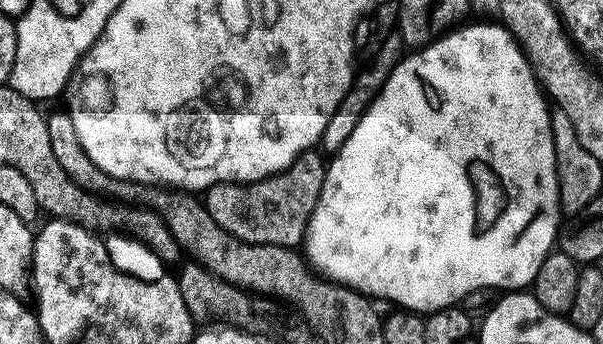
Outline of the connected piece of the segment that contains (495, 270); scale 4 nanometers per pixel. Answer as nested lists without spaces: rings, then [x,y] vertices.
[[[496,23],[489,24],[463,24],[432,44],[423,45],[420,51],[403,56],[381,89],[374,94],[374,100],[362,112],[362,118],[356,123],[352,135],[348,135],[348,139],[331,156],[334,158],[329,158],[318,202],[314,204],[304,230],[304,257],[309,268],[319,278],[335,285],[345,285],[347,289],[355,289],[371,299],[379,297],[382,301],[391,301],[399,310],[419,315],[429,315],[437,309],[457,306],[477,289],[522,291],[533,286],[536,271],[540,271],[540,263],[544,263],[544,259],[555,248],[560,228],[554,132],[550,130],[550,113],[544,105],[545,98],[534,70],[526,60],[526,54],[509,32]]]

